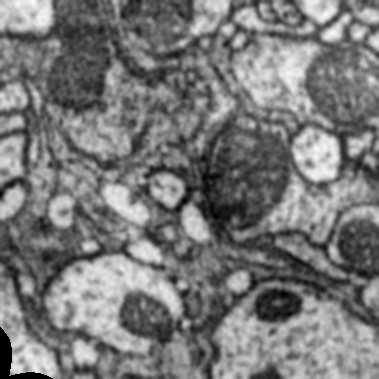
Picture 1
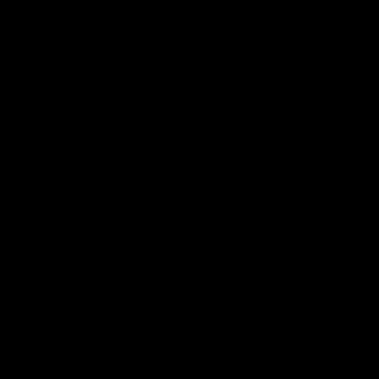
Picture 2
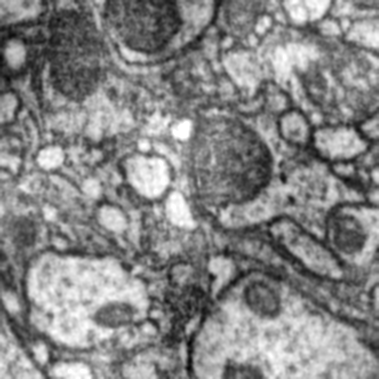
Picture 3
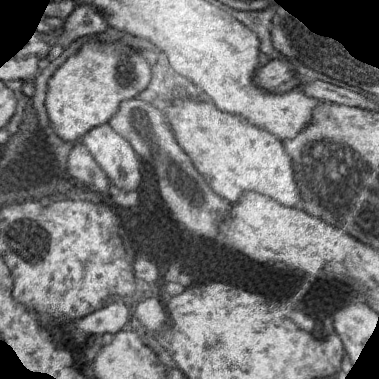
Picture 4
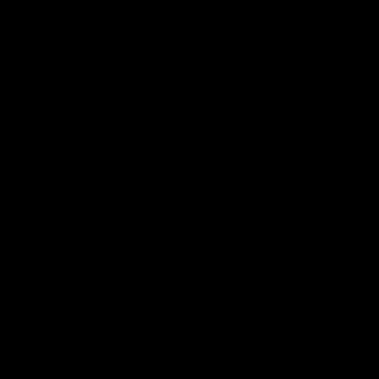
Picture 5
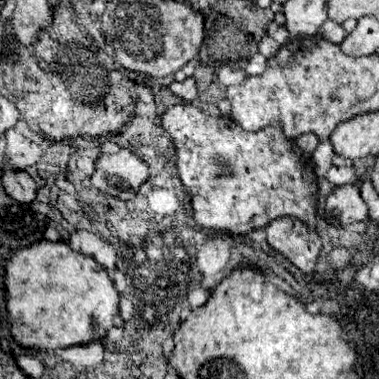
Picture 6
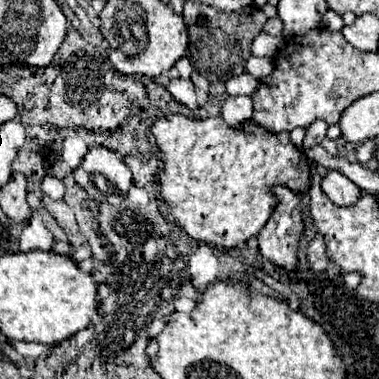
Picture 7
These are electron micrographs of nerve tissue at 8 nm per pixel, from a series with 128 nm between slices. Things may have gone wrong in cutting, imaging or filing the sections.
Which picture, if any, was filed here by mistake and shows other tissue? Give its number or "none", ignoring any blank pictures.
4

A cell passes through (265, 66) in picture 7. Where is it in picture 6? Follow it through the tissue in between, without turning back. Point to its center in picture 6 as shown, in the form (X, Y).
(257, 66)

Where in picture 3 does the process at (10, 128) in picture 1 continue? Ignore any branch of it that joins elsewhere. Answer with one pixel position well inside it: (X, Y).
(6, 152)

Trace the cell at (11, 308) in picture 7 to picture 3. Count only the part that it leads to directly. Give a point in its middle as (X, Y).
(84, 301)

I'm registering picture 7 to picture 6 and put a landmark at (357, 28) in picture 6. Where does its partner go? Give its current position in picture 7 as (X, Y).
(361, 16)

